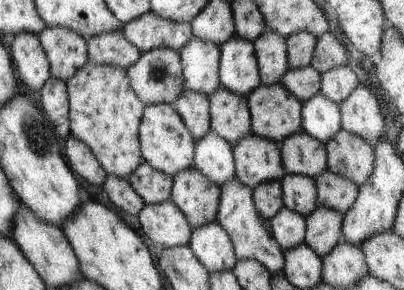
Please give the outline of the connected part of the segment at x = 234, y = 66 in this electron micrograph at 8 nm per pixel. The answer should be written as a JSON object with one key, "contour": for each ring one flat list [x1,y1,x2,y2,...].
{"contour":[[235,34,221,44,220,52,221,86,239,95,248,96,261,84,254,43]]}

